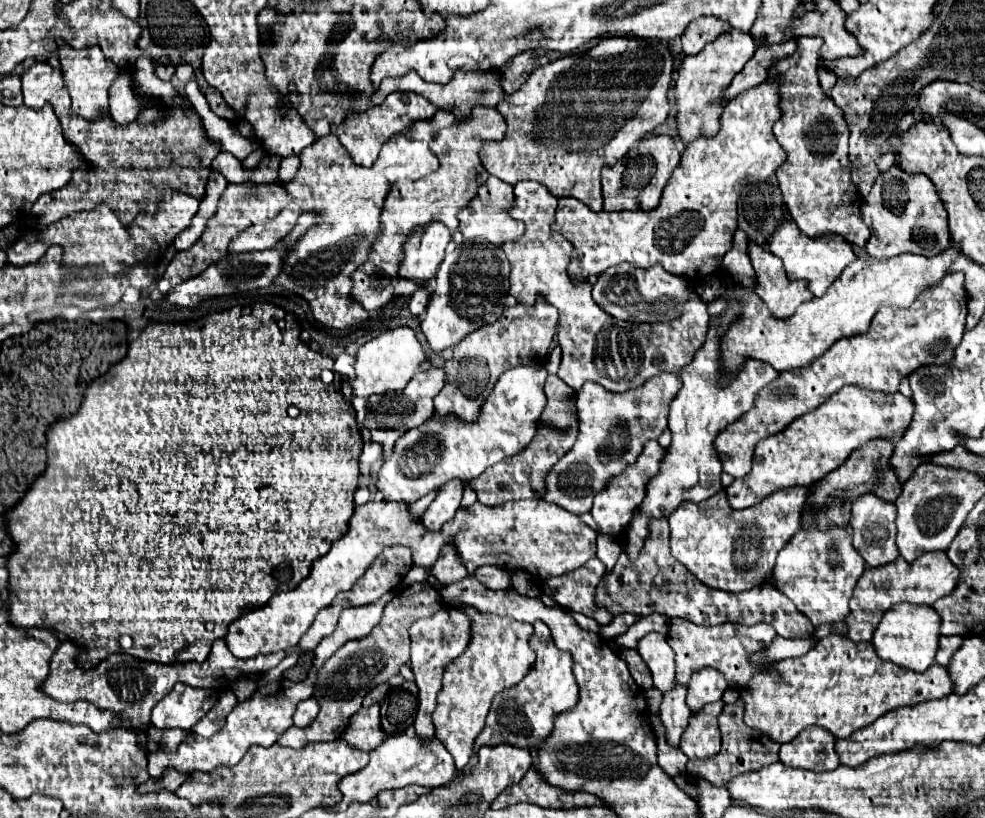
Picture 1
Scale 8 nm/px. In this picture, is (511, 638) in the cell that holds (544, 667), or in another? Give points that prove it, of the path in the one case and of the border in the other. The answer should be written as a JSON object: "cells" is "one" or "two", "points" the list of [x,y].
{"cells":"two","points":[[486,722],[494,697],[498,693],[504,692],[506,689],[520,683],[534,666],[535,653],[529,646],[530,637],[534,632],[533,624]]}

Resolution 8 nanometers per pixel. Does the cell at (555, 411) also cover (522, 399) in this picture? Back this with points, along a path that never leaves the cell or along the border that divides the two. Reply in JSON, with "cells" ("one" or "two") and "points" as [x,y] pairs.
{"cells":"two","points":[[516,455],[524,452],[524,449],[536,436],[540,417],[547,405],[544,387],[549,374]]}

